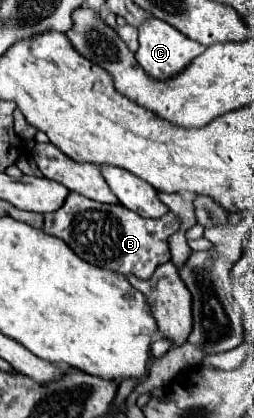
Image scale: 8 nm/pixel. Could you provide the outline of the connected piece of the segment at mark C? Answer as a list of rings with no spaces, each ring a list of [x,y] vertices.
[[[156,17],[144,21],[138,29],[138,51],[136,51],[136,61],[138,65],[146,71],[148,77],[158,79],[158,81],[166,81],[170,77],[176,77],[178,73],[182,73],[194,57],[198,57],[206,47],[190,41],[186,35],[182,35],[178,29],[174,29],[172,25],[168,25],[166,21],[160,21]]]

